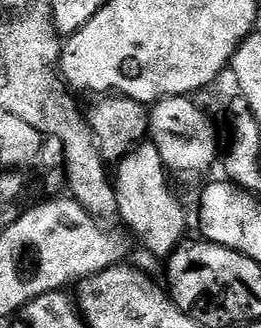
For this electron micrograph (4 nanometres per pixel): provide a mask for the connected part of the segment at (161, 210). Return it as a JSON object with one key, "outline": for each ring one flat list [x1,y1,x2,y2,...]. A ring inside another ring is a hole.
{"outline":[[142,141,116,164,117,214,145,242,153,255,168,257,182,242,185,235,185,211,169,184,170,172,165,166,159,149,151,141]]}

